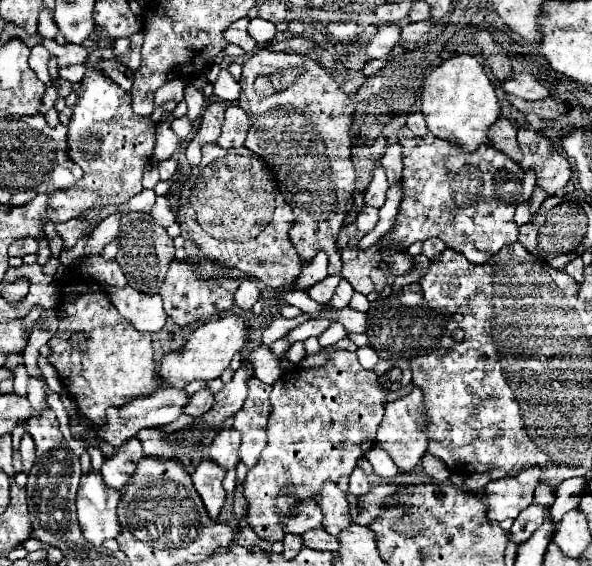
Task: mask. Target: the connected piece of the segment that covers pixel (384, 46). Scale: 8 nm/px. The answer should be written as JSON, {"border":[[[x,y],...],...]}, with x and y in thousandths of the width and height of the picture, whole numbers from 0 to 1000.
{"border":[[[644,44],[630,72],[620,80],[620,97],[627,104],[647,104],[664,90],[664,83],[677,72],[677,48],[674,44]]]}

